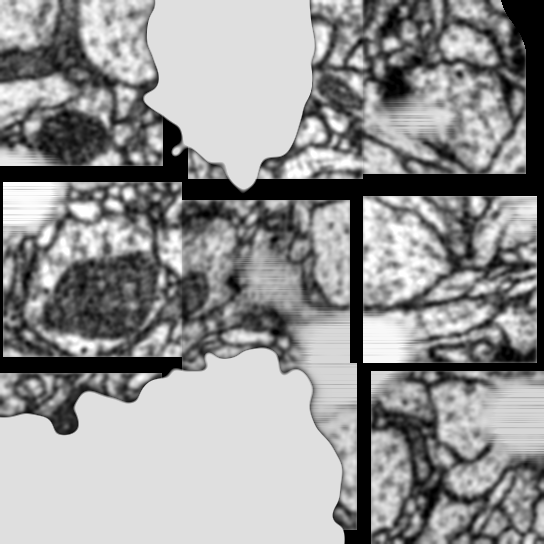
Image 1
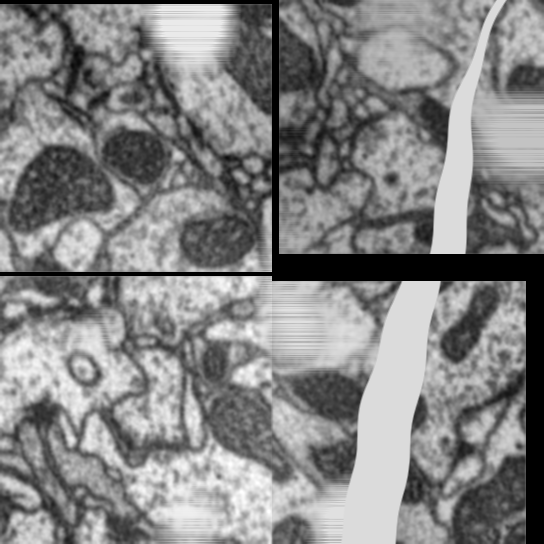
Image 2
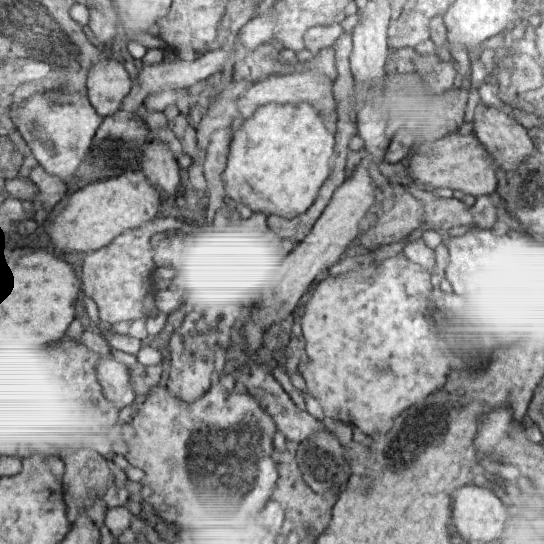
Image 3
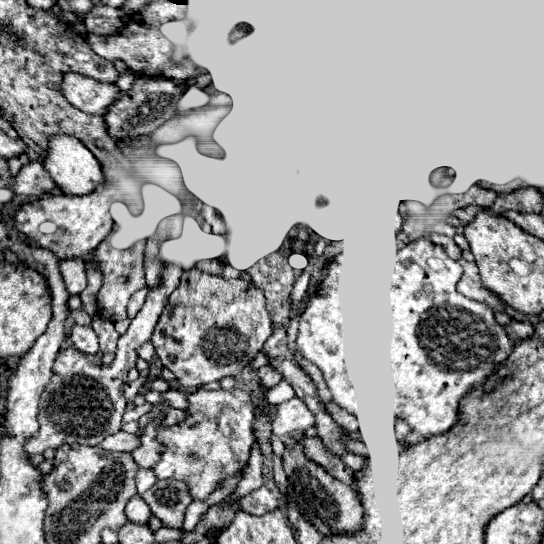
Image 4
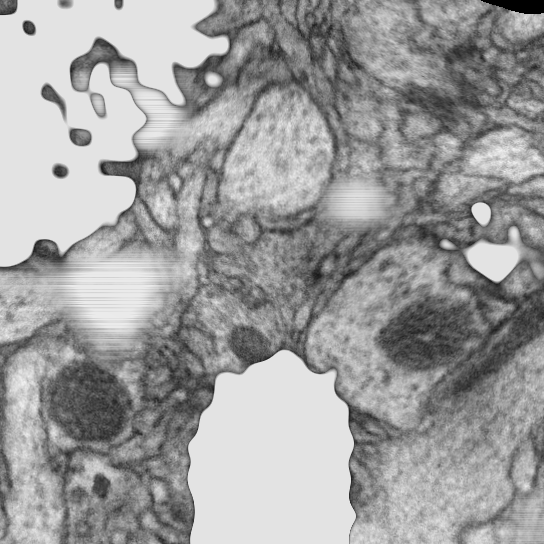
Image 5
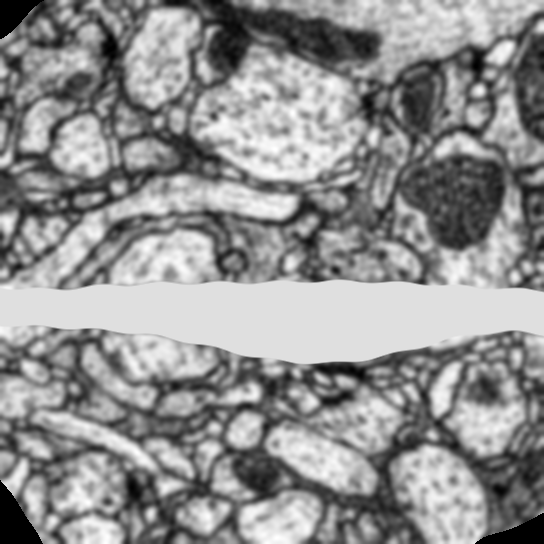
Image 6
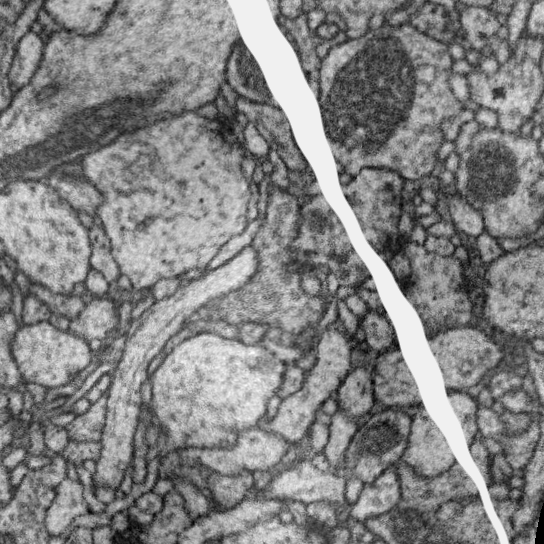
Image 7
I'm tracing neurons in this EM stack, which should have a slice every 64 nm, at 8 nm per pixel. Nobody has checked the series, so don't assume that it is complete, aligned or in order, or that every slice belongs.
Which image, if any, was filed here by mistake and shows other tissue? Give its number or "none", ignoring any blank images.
2

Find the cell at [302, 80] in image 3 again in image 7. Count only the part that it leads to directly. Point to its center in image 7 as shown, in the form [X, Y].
[258, 448]

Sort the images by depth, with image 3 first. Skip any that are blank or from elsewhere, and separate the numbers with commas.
3, 6, 7, 1, 5, 4

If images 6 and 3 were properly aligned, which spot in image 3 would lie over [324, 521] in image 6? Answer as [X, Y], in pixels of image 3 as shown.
[43, 173]

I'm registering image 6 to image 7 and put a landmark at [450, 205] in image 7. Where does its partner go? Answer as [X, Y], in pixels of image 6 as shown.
[433, 383]

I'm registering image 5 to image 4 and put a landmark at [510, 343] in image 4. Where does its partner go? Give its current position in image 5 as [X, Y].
[491, 328]

